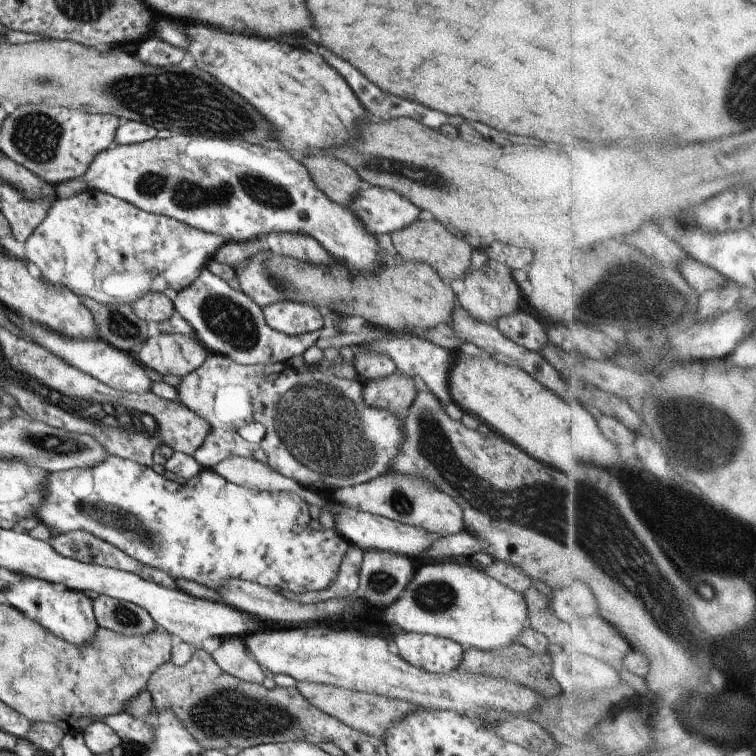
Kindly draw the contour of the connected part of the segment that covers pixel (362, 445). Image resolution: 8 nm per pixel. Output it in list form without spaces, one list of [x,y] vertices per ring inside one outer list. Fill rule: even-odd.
[[[211,351],[205,356],[205,360],[203,360],[203,364],[201,364],[199,368],[180,378],[180,382],[175,386],[175,390],[177,390],[179,402],[191,410],[193,414],[196,414],[199,418],[203,418],[203,420],[209,424],[209,434],[205,436],[201,446],[196,448],[195,452],[192,454],[193,460],[199,464],[201,469],[210,469],[218,462],[221,462],[221,460],[229,457],[253,458],[263,464],[267,464],[269,468],[273,468],[273,470],[279,472],[281,476],[298,482],[304,488],[312,486],[313,488],[322,488],[329,493],[340,487],[353,486],[367,482],[389,472],[389,464],[392,463],[395,454],[399,452],[399,446],[401,446],[401,442],[403,442],[403,438],[405,438],[405,436],[403,436],[403,418],[391,414],[389,410],[365,406],[362,398],[362,384],[355,379],[347,380],[347,378],[341,378],[327,371],[313,368],[310,368],[309,370],[304,368],[301,372],[297,372],[297,370],[288,362],[283,363],[283,368],[281,368],[279,372],[267,372],[262,365],[237,364],[237,362],[233,362],[232,358],[225,356],[225,354],[217,354]],[[251,424],[257,424],[257,426],[263,428],[263,436],[261,436],[261,440],[257,440],[257,442],[251,442],[251,440],[247,440],[247,438],[243,438],[243,436],[239,434],[239,430],[245,428],[245,426],[251,430]]]

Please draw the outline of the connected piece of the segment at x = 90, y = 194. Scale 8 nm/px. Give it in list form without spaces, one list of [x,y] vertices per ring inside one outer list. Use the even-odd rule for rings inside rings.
[[[87,188],[77,196],[55,199],[45,218],[23,242],[22,257],[39,268],[39,278],[63,286],[75,296],[92,298],[103,304],[129,305],[149,292],[171,295],[183,290],[206,268],[215,250],[227,242],[219,234],[197,230],[168,216],[145,212],[109,193]]]

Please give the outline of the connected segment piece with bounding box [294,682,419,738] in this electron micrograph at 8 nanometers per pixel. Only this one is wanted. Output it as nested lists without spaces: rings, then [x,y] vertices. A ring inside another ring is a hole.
[[[295,682],[294,686],[305,700],[308,700],[315,708],[319,708],[321,712],[337,718],[339,722],[343,722],[349,728],[355,728],[363,734],[369,736],[381,737],[385,734],[385,730],[397,722],[399,718],[407,716],[409,712],[417,712],[417,705],[410,702],[403,702],[394,698],[379,696],[376,694],[364,693],[358,690],[347,690],[341,687],[331,685],[315,684],[311,682]]]

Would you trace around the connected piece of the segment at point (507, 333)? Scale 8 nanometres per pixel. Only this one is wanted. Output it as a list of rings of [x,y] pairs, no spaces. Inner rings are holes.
[[[517,308],[509,316],[501,316],[495,322],[495,328],[507,340],[518,344],[531,352],[539,353],[539,350],[548,344],[545,329],[531,314]]]

